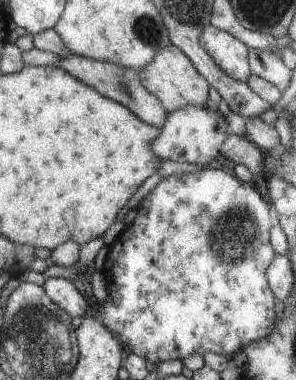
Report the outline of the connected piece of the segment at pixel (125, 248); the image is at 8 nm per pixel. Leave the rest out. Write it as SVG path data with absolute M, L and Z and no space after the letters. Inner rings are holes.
M201 169L196 173L183 173L162 177L156 187L142 199L136 207L136 217L126 226L115 239L107 245L105 263L102 263L100 273L105 277L106 298L98 302L98 316L109 331L118 335L122 345L137 357L143 358L152 364L159 362L182 360L188 355L204 355L214 353L232 357L242 347L257 342L260 337L270 333L270 325L274 319L274 297L266 281L266 267L274 259L274 249L268 243L270 231L270 211L262 197L248 185L248 182L238 180L232 173L224 173L220 169Z

